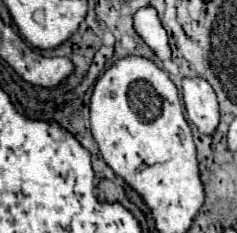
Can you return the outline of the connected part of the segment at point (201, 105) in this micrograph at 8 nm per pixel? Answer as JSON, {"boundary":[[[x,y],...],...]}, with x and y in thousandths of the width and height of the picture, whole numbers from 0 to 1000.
{"boundary":[[[781,339],[764,386],[789,502],[848,571],[899,571],[924,528],[924,451],[907,391],[865,339]]]}

